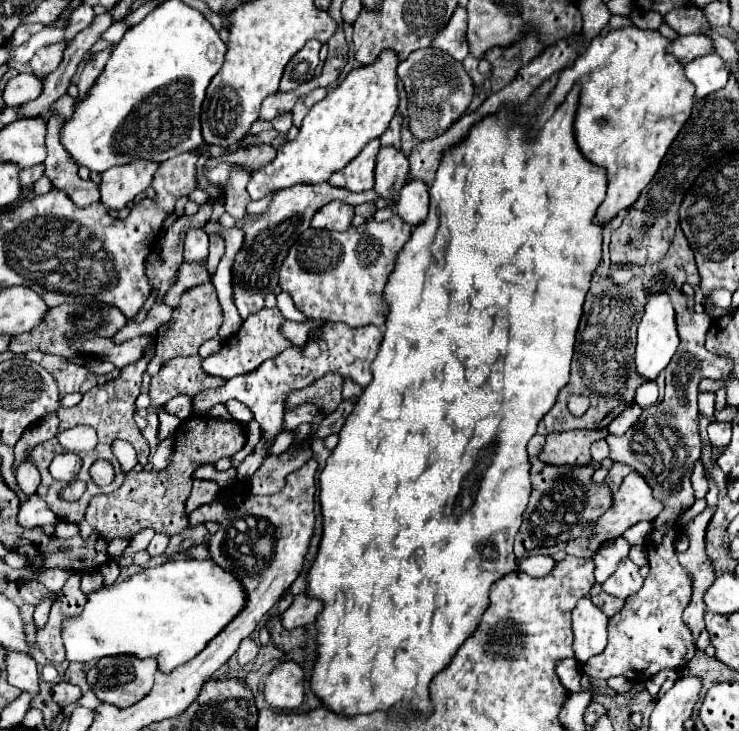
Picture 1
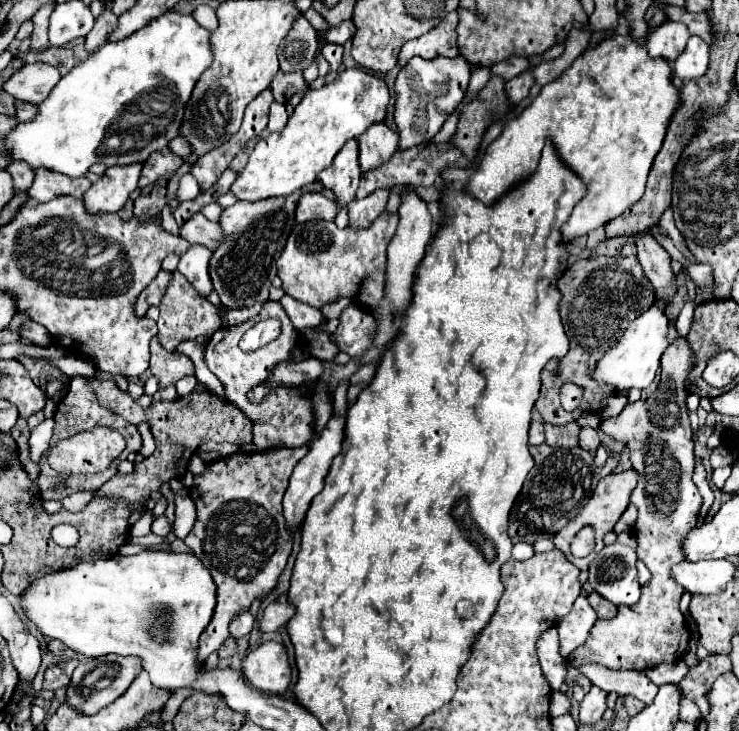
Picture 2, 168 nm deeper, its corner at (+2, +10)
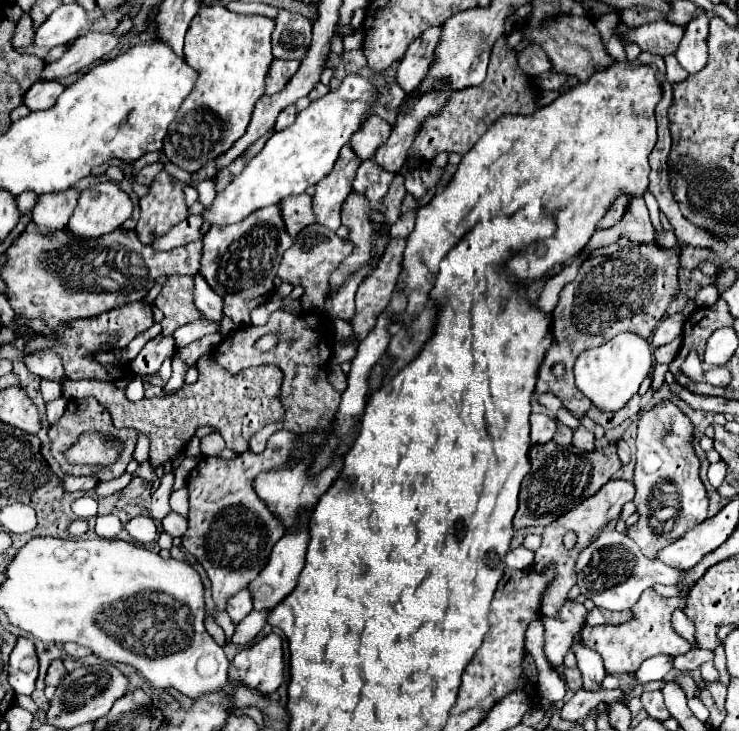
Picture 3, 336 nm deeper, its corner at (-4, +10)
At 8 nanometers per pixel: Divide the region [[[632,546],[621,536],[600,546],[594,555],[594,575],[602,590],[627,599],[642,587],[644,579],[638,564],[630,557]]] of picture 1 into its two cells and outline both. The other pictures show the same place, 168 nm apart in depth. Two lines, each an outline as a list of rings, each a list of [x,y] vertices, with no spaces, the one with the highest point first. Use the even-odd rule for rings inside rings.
[[[623,536],[600,546],[594,555],[594,563],[596,566],[594,575],[596,582],[600,584],[604,583],[616,571],[621,559],[631,555],[631,549],[632,546]]]
[[[630,556],[621,559],[616,571],[602,583],[602,590],[619,599],[627,599],[642,587],[644,579],[638,564]]]

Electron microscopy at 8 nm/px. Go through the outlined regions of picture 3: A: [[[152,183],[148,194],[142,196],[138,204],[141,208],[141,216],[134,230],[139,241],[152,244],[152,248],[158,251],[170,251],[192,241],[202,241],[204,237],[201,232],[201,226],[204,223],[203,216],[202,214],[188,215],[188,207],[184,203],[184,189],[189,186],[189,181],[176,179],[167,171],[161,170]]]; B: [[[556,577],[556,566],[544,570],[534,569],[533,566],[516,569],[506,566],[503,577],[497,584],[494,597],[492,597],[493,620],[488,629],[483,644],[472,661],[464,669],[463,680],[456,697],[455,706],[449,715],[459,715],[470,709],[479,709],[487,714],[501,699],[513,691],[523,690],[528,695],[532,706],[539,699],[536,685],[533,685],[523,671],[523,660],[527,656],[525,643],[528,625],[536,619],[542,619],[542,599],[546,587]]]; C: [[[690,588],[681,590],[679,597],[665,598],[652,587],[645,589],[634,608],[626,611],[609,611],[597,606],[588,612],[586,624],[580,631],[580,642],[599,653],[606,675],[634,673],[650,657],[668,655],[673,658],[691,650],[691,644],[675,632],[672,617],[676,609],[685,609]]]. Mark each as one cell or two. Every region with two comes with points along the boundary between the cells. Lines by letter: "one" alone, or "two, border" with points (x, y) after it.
A: two, border (188, 216), (177, 222), (166, 233), (160, 234), (152, 243)
B: one
C: two, border (630, 610), (630, 618), (622, 623), (615, 625), (605, 623), (586, 624)

